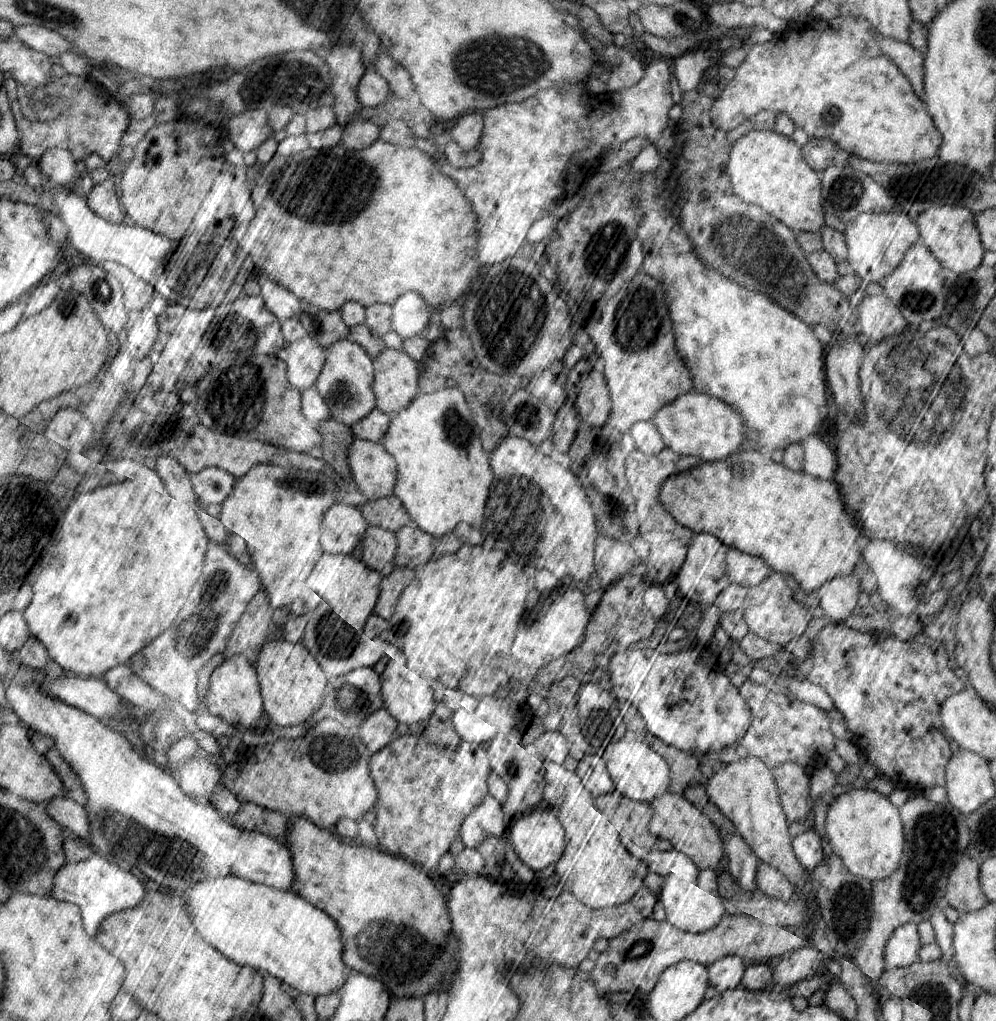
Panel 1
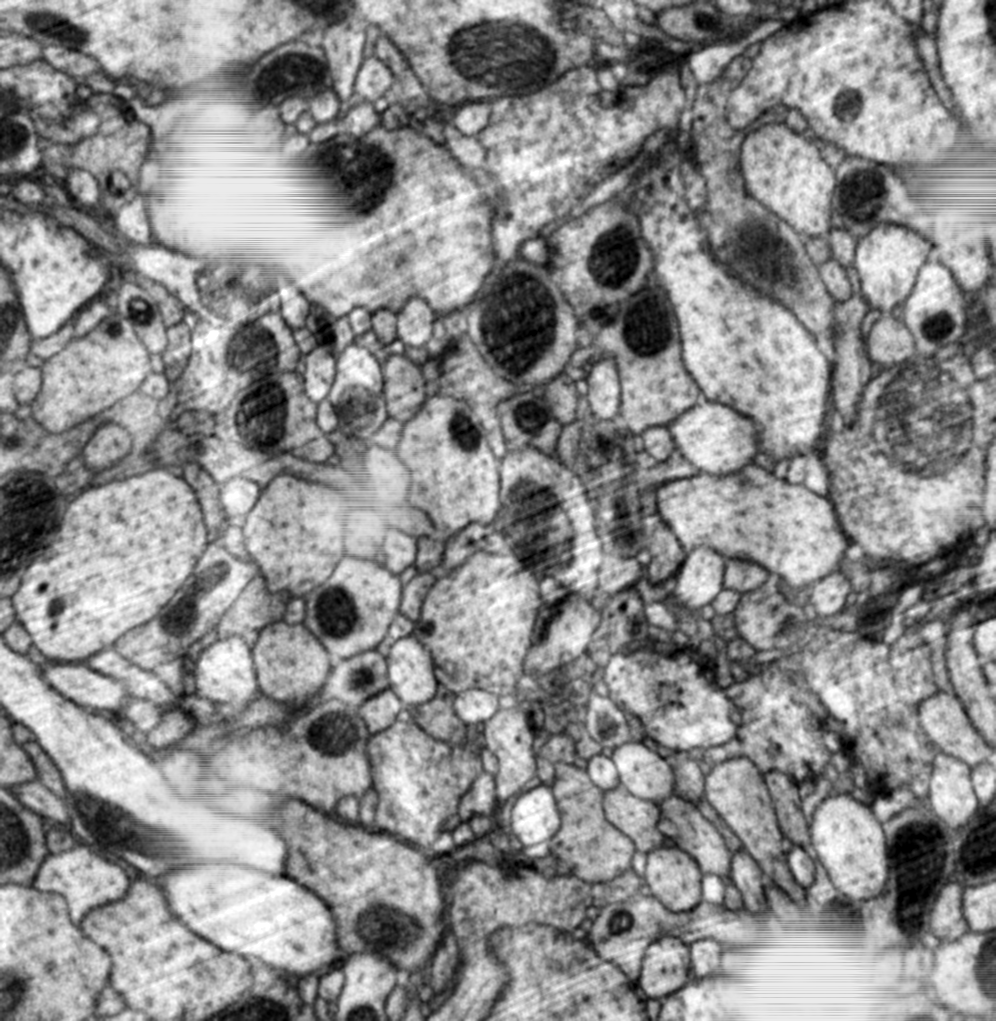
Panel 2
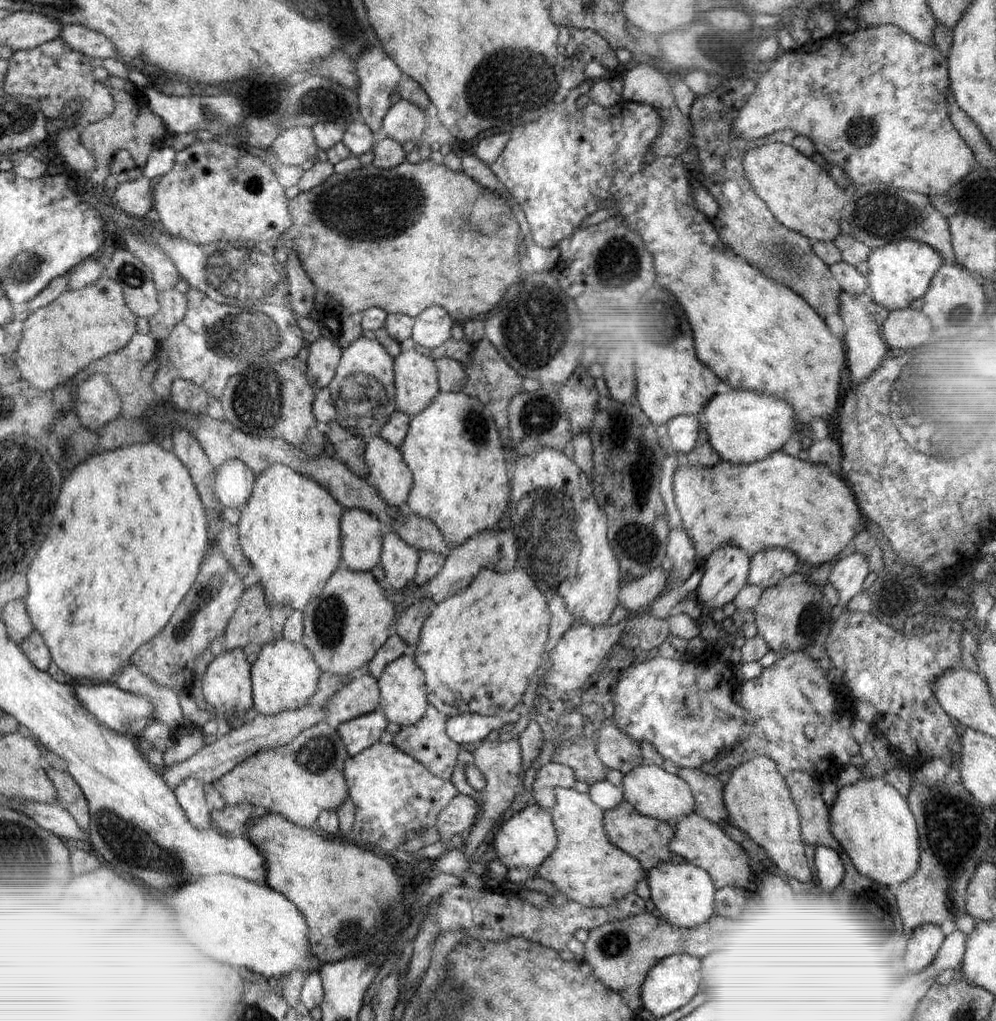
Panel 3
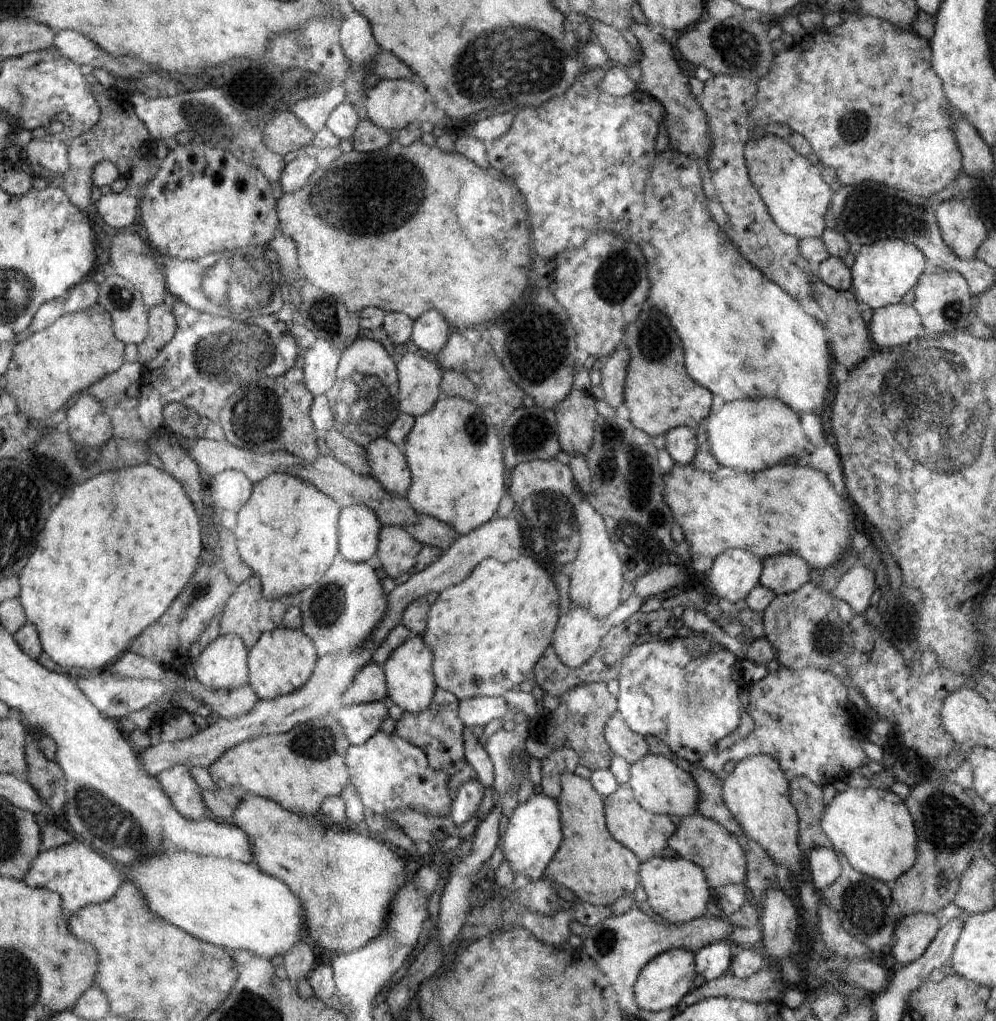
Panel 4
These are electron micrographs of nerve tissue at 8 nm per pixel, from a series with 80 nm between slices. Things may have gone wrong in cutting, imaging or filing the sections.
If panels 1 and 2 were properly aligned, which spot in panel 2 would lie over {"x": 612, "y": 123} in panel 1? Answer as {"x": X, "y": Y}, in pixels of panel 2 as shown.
{"x": 621, "y": 123}

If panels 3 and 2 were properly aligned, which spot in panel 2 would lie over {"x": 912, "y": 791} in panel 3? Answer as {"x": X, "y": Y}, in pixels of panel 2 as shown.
{"x": 884, "y": 809}

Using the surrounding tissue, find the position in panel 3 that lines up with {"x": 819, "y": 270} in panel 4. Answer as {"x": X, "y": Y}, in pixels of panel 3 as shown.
{"x": 831, "y": 272}

